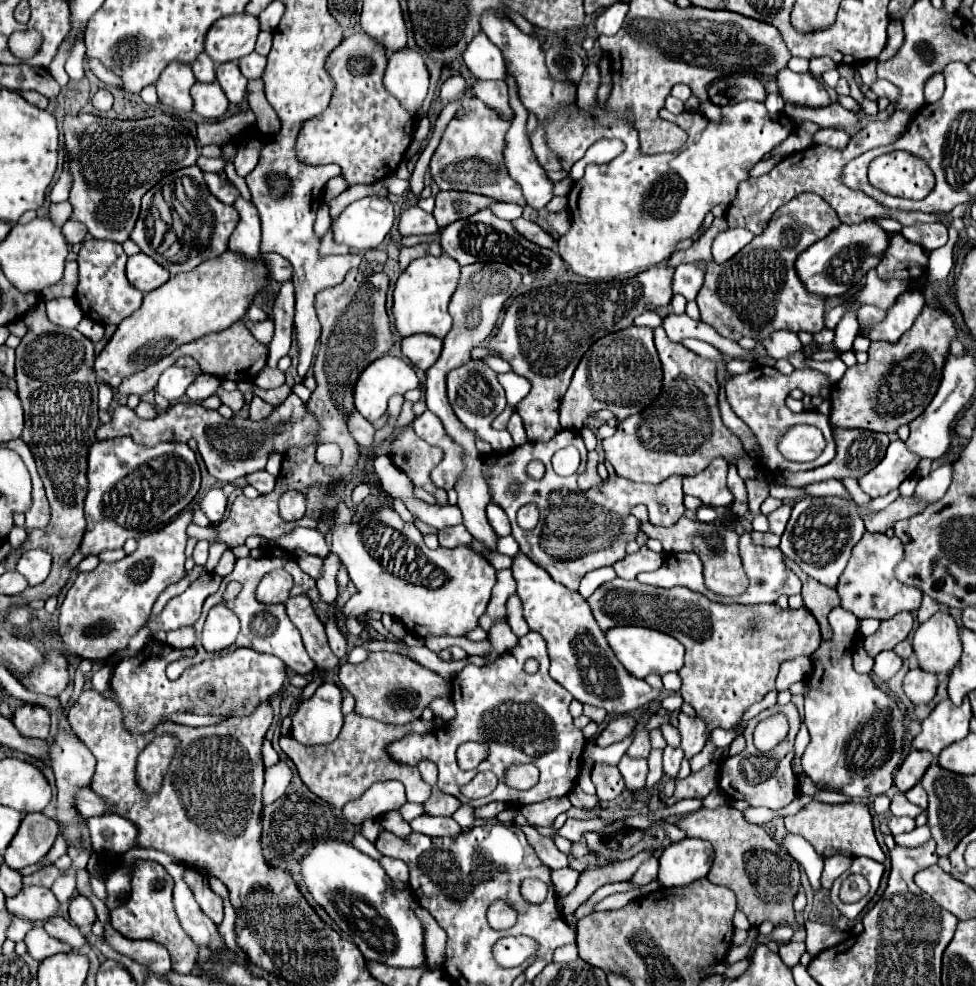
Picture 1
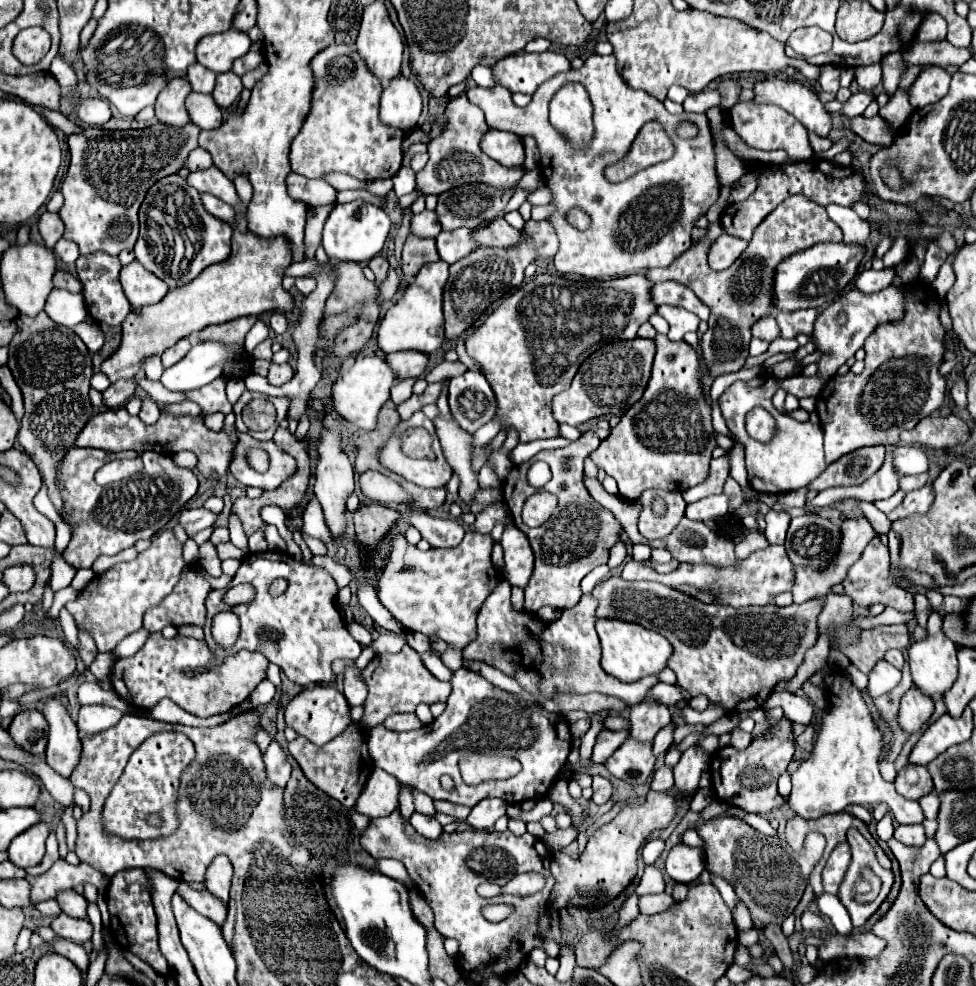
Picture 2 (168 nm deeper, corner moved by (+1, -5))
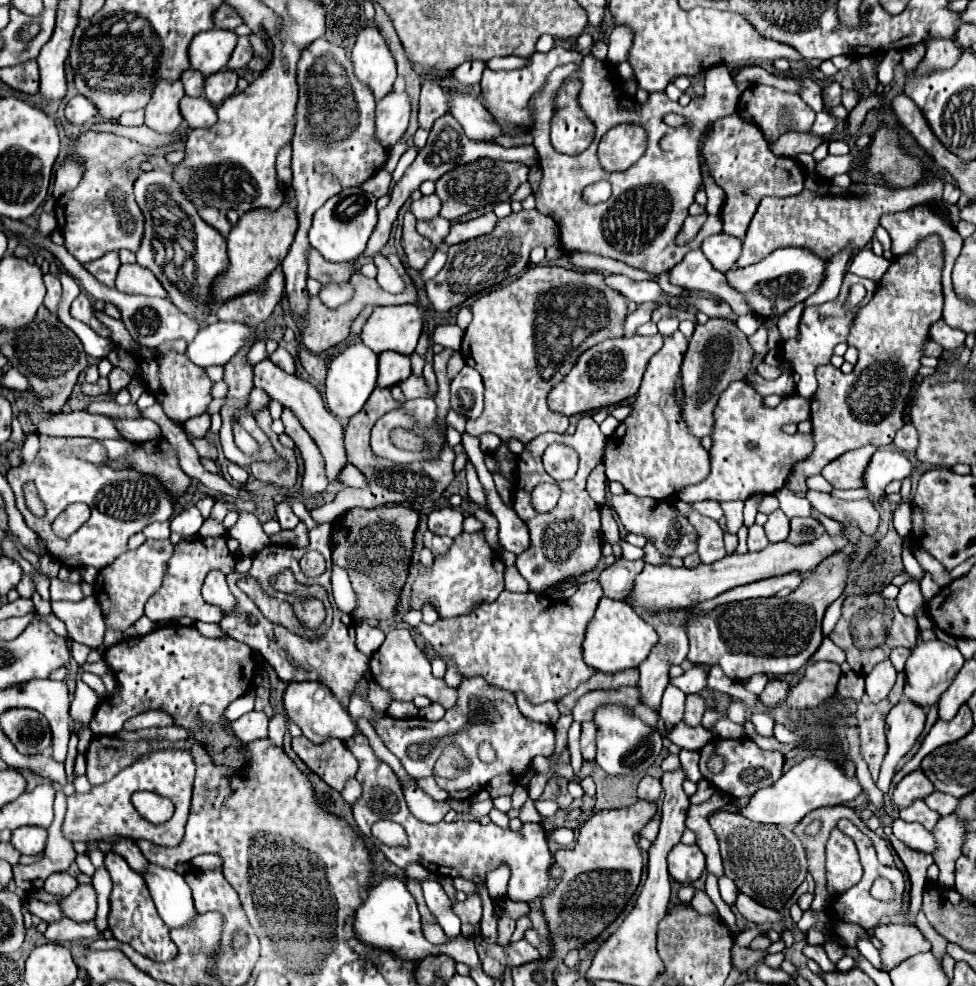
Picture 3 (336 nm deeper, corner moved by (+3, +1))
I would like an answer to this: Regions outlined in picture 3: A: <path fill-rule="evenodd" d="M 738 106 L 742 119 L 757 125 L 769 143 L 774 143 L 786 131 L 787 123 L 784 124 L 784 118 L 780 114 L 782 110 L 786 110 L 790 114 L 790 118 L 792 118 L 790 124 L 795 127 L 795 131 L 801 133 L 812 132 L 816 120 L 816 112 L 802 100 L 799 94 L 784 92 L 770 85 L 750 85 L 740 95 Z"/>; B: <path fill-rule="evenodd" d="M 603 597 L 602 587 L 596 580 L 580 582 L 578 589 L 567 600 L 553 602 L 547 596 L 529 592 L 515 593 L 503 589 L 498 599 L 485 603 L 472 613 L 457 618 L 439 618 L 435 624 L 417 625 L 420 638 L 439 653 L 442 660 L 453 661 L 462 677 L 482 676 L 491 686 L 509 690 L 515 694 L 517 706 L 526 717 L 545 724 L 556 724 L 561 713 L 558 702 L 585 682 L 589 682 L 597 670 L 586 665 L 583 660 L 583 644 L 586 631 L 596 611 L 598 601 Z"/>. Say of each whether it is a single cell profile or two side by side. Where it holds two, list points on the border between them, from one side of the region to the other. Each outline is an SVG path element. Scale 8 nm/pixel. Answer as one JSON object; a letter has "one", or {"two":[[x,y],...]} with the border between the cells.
{"A":"one","B":{"two":[[515,694],[520,690],[535,704],[549,700],[557,703]]}}

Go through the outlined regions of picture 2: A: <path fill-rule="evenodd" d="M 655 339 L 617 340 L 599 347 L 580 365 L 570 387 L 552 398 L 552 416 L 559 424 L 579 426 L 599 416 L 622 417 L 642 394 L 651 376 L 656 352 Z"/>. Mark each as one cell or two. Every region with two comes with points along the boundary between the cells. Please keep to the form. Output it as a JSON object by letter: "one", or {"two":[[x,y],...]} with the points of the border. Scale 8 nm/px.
{"A":"one"}

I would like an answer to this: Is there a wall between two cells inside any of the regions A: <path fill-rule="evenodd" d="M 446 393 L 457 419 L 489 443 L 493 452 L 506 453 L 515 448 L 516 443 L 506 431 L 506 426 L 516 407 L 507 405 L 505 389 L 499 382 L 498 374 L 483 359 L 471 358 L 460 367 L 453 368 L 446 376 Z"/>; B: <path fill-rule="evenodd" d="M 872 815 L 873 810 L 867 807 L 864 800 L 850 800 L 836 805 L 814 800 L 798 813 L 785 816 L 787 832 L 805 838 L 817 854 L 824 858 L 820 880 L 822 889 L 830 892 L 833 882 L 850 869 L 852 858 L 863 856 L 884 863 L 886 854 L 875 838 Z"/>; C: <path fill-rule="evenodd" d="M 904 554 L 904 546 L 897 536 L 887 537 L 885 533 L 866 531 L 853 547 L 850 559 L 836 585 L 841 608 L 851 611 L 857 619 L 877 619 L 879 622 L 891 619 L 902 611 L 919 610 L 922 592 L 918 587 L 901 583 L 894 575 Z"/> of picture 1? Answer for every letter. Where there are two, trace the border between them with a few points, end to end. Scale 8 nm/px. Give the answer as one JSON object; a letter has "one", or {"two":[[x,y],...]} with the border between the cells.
{"A":{"two":[[506,404],[491,423],[495,428],[505,430]]},"B":{"two":[[852,857],[845,854],[833,854],[824,858]]},"C":"one"}

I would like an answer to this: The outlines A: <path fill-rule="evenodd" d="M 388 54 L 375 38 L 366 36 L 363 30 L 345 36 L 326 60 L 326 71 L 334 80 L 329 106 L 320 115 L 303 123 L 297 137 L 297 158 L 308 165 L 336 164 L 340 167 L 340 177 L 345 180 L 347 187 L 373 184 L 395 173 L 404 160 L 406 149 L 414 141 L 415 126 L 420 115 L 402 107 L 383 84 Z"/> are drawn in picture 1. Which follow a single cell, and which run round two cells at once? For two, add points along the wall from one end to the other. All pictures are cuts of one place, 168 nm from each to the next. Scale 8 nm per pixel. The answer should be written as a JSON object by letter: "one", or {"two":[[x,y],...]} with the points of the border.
{"A":"one"}

